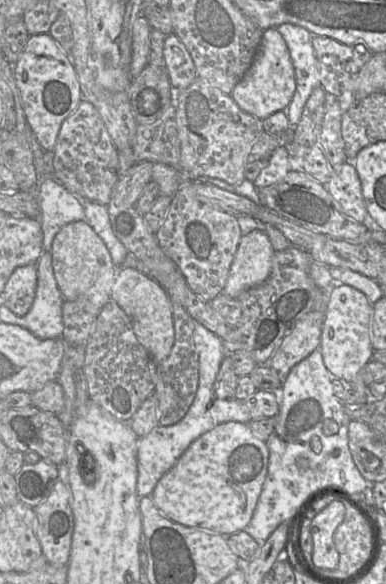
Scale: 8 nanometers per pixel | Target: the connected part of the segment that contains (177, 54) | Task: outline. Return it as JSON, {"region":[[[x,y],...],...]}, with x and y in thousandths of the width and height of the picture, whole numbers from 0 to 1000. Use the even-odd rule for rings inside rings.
{"region":[[[453,58],[430,60],[438,62],[425,68],[425,108],[446,152],[469,156],[490,149],[510,134],[505,111],[461,62]]]}

